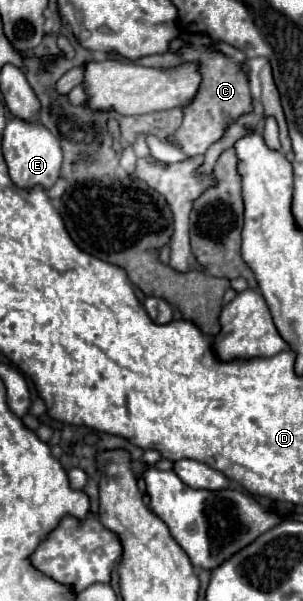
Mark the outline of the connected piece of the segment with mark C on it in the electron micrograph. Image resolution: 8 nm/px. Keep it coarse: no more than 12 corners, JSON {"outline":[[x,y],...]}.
{"outline":[[209,35],[137,63],[175,69],[195,63],[197,95],[175,135],[187,155],[205,155],[253,111],[243,65],[211,49]]}

